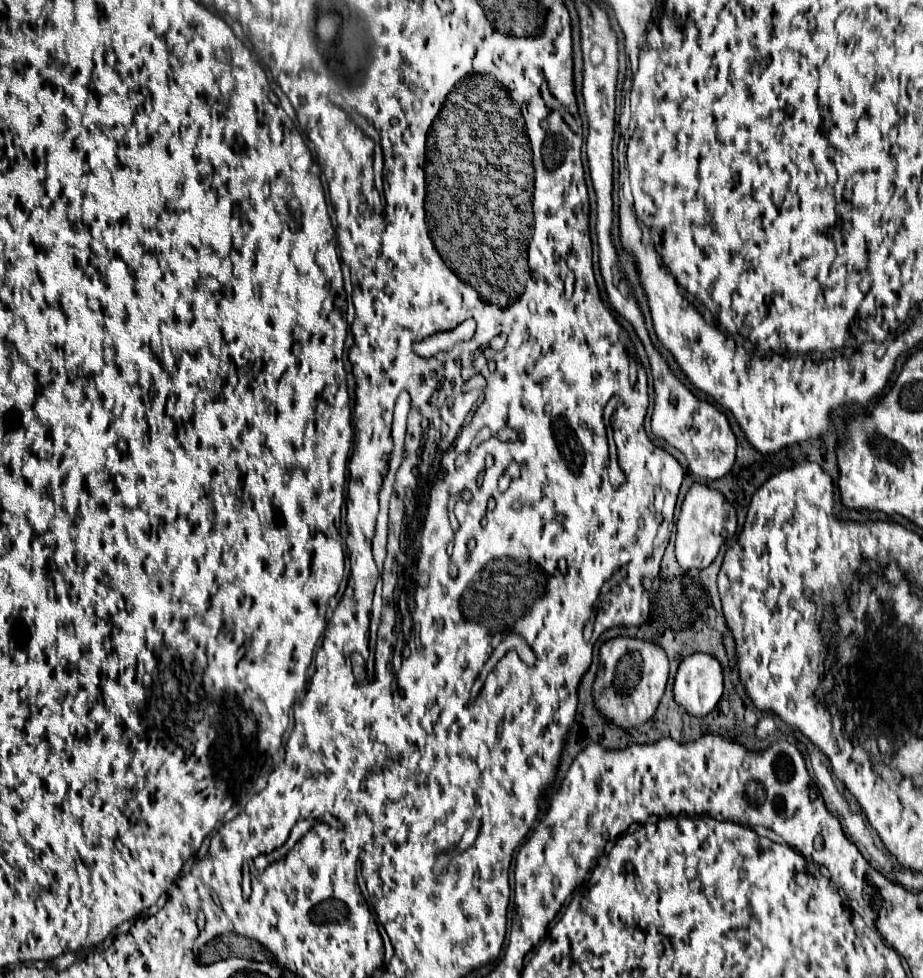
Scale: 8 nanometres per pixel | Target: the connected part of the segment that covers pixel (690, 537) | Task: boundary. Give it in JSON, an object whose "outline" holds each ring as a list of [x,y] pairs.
{"outline":[[[695,482],[683,500],[681,512],[677,518],[675,556],[677,556],[679,566],[683,570],[707,568],[715,560],[715,556],[717,556],[719,548],[725,544],[725,540],[735,534],[735,528],[737,528],[735,508],[727,502],[727,498],[721,492],[709,488],[707,484]]]}

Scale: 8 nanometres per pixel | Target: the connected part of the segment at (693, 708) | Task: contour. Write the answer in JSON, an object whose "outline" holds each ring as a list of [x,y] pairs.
{"outline":[[[705,652],[685,656],[677,668],[673,694],[691,716],[707,716],[715,710],[723,694],[723,668],[717,658]]]}

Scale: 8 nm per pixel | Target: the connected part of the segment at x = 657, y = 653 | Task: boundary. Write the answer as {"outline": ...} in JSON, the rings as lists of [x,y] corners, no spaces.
{"outline":[[[627,636],[611,638],[601,646],[599,652],[599,670],[593,684],[595,704],[605,718],[611,718],[621,728],[635,728],[655,714],[665,692],[667,676],[669,660],[659,644]]]}

